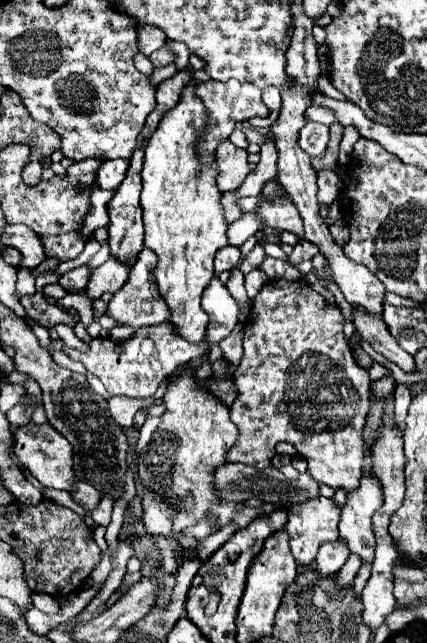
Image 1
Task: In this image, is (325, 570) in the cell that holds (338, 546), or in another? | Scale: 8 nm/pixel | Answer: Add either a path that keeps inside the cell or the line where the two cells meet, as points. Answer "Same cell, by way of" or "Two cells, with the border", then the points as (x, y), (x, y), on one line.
Same cell, by way of (331, 564)

